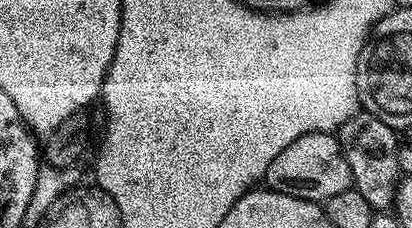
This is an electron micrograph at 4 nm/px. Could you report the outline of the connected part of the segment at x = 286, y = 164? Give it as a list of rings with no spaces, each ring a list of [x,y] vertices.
[[[307,133],[290,147],[284,148],[266,167],[263,184],[282,195],[294,195],[298,199],[323,203],[330,195],[353,188],[350,163],[346,163],[340,142],[332,133]]]

